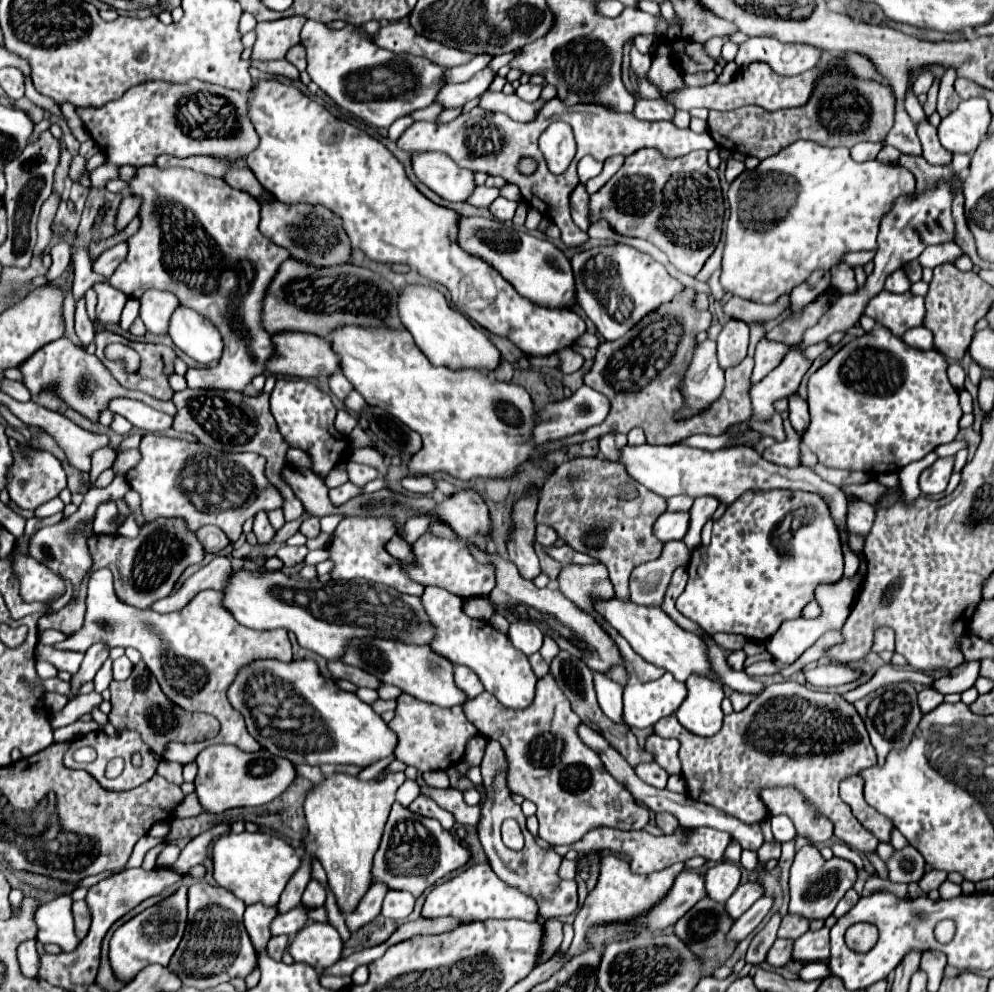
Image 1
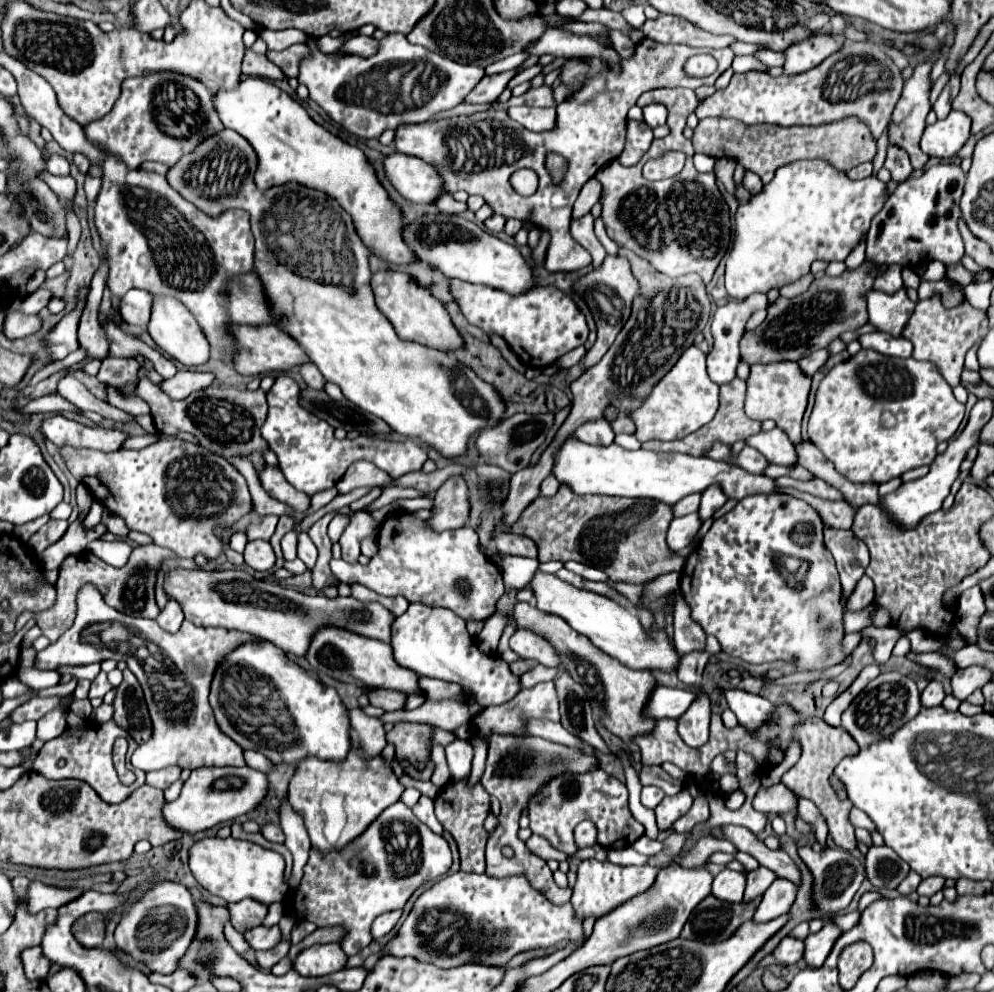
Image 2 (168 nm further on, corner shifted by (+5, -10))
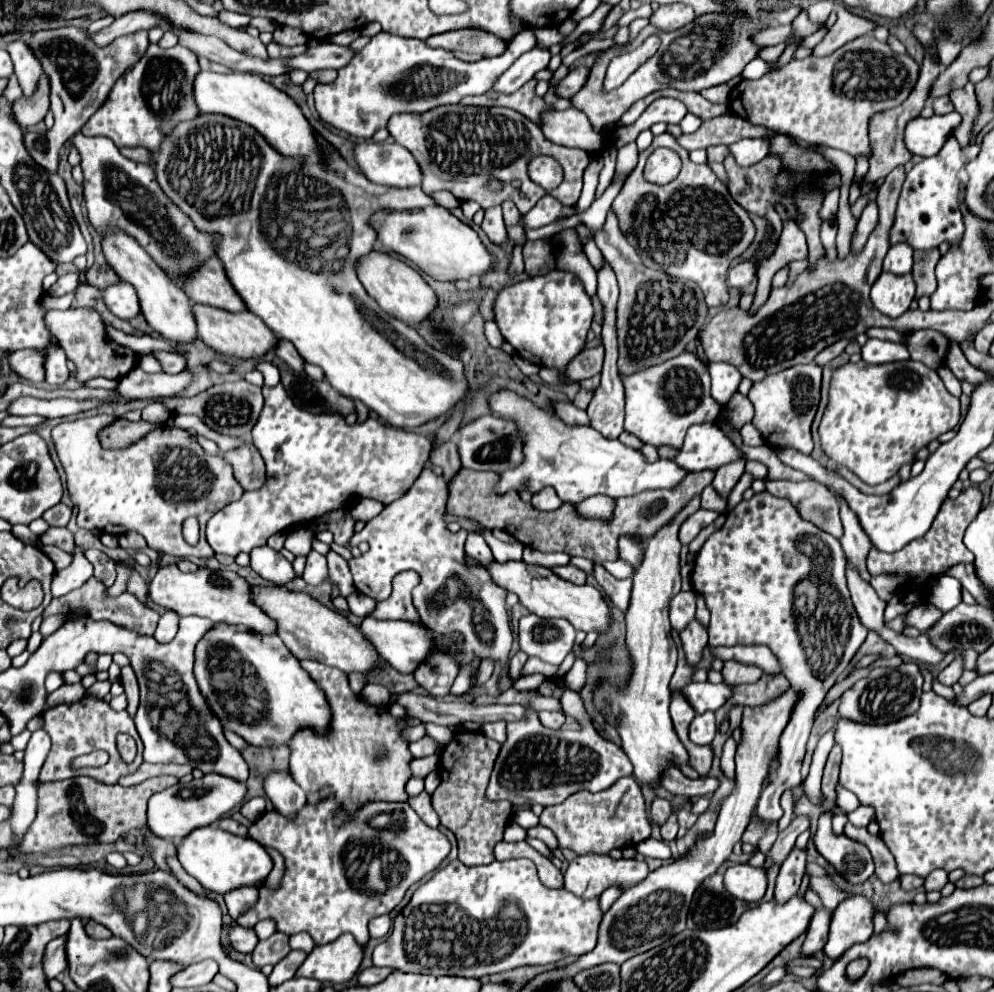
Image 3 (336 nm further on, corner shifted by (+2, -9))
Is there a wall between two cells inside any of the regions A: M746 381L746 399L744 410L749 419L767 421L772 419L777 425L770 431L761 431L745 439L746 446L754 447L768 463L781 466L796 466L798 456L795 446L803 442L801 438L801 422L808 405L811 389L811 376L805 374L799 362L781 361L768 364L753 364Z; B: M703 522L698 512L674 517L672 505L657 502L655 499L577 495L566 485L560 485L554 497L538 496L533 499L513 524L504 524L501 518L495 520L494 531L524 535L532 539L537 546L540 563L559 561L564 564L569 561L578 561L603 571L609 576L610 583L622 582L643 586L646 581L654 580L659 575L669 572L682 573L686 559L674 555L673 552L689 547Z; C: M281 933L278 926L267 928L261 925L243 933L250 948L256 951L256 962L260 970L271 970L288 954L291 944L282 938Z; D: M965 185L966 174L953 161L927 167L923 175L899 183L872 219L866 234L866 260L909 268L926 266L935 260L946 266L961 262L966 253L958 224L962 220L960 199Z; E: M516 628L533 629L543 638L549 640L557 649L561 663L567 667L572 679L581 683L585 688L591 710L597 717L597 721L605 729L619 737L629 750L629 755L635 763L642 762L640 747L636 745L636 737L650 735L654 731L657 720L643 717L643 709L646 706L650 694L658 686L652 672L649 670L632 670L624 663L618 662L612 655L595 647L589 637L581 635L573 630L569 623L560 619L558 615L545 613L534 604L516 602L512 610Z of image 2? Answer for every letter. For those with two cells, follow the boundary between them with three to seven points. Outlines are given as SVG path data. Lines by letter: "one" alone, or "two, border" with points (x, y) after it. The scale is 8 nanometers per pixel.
A: two, border (776, 427), (780, 428), (787, 435), (794, 446)
B: two, border (674, 517), (668, 524), (665, 535), (665, 542), (672, 552)
C: two, border (281, 937), (271, 948), (259, 949), (256, 952)
D: one
E: one

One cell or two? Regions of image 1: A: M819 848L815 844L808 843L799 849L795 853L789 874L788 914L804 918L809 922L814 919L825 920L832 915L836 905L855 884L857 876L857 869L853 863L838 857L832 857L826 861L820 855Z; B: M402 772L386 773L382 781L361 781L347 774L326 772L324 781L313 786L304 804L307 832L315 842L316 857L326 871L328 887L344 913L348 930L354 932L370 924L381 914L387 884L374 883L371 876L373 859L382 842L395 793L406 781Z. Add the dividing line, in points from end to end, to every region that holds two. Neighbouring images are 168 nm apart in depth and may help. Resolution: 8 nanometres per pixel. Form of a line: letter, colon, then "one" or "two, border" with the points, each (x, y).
A: one
B: two, border (374, 883), (360, 900), (345, 916)

